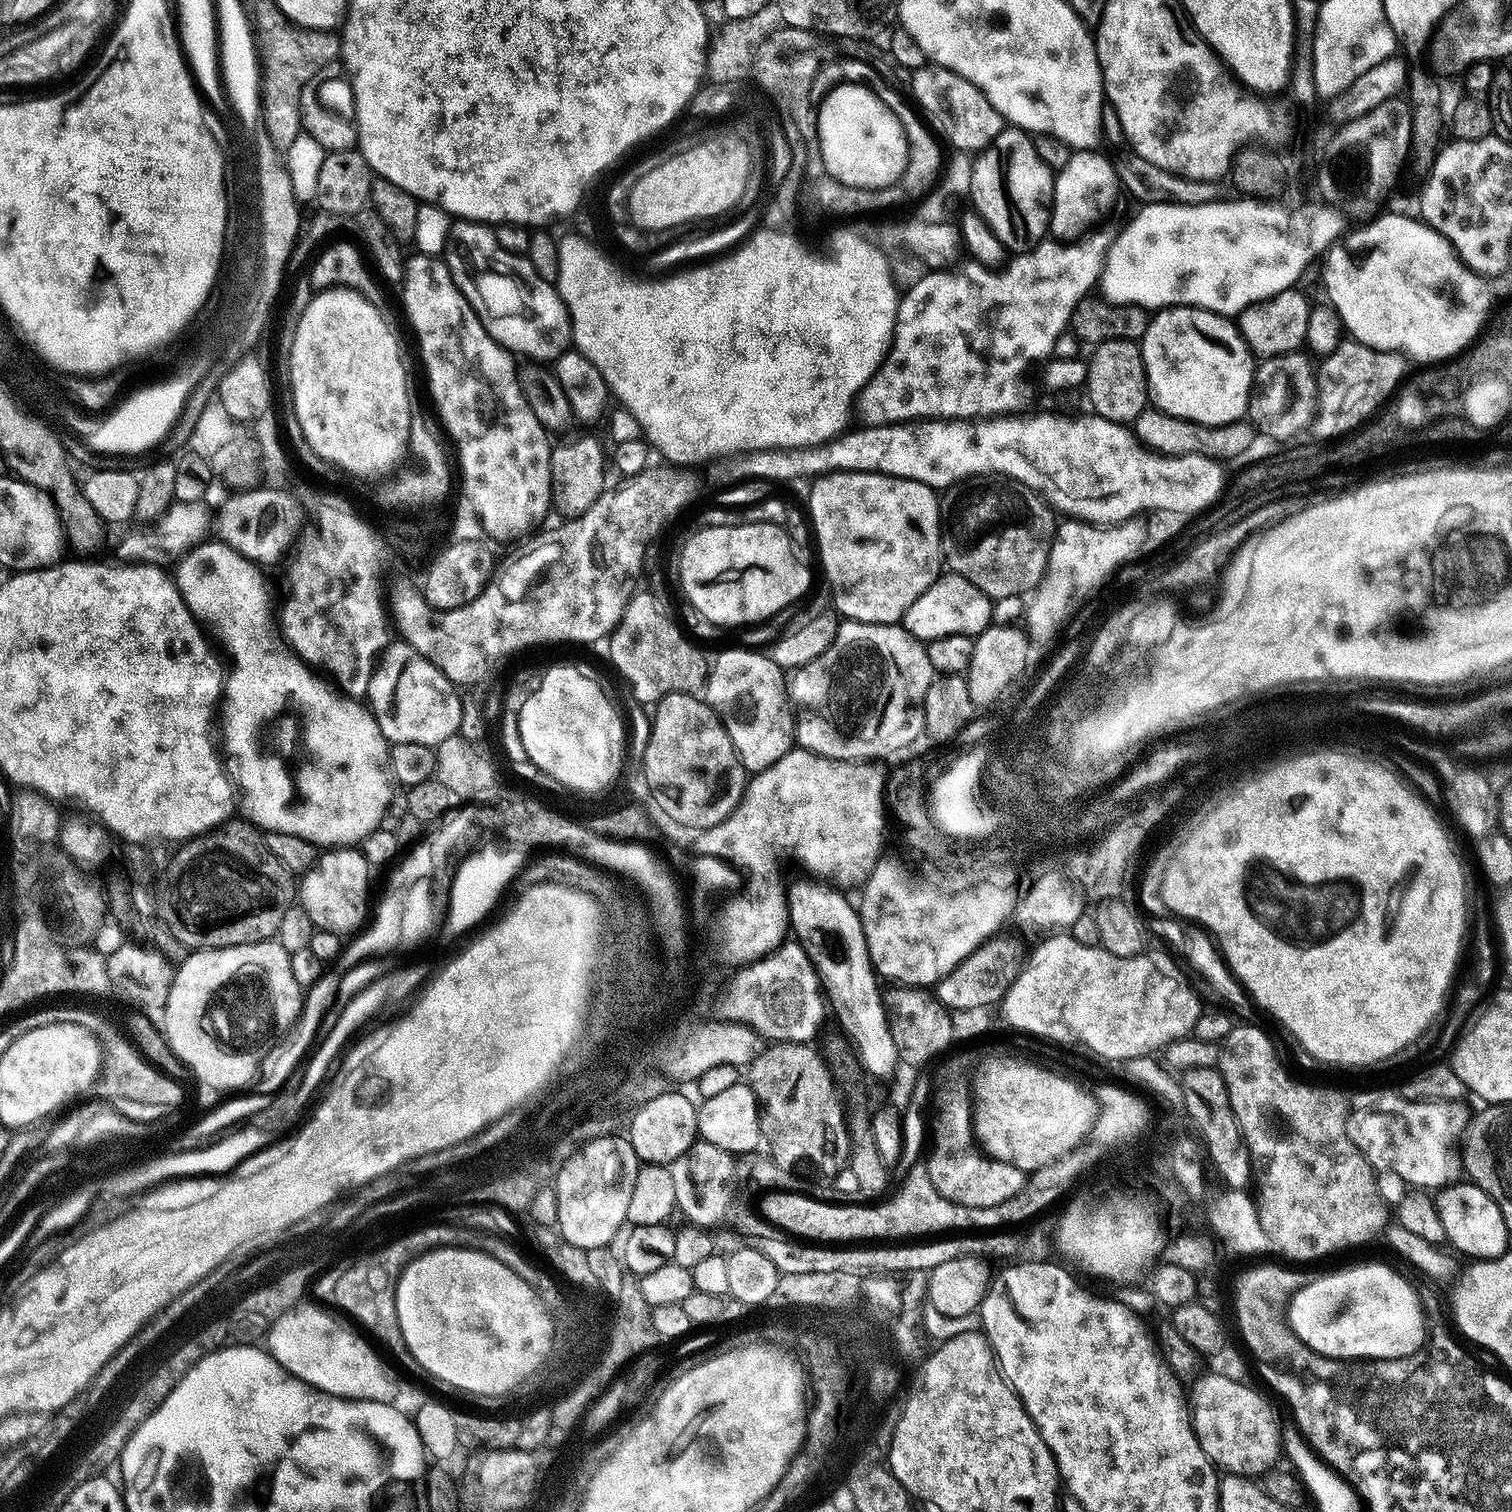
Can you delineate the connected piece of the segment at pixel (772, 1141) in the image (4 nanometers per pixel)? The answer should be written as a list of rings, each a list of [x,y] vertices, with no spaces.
[[[772,1042],[757,1052],[752,1063],[746,1068],[746,1080],[750,1085],[756,1102],[760,1105],[760,1130],[763,1143],[768,1144],[767,1151],[781,1165],[800,1164],[803,1160],[813,1160],[828,1178],[836,1177],[848,1163],[848,1123],[845,1105],[840,1105],[840,1096],[836,1093],[837,1081],[828,1061],[818,1051],[807,1044],[781,1044]]]

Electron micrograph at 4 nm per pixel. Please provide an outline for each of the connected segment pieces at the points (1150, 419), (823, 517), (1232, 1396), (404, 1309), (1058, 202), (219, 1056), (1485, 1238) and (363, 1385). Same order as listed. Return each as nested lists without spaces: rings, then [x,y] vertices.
[[[1155,406],[1145,408],[1142,414],[1134,421],[1136,437],[1145,448],[1160,452],[1164,456],[1201,456],[1227,462],[1244,456],[1252,448],[1252,443],[1258,440],[1258,433],[1247,419],[1235,420],[1233,424],[1222,426],[1206,426],[1198,422],[1190,422],[1186,418],[1178,418],[1160,411]]]
[[[831,472],[815,477],[811,481],[812,493],[808,496],[808,508],[812,511],[812,528],[816,531],[816,544],[820,547],[820,564],[824,567],[824,576],[832,587],[832,600],[835,611],[841,617],[866,622],[867,624],[900,624],[906,610],[920,597],[942,572],[942,553],[940,550],[940,500],[937,489],[926,486],[917,480],[907,480],[897,476],[887,476],[881,472]]]
[[[1211,1374],[1201,1375],[1195,1381],[1190,1392],[1190,1411],[1192,1413],[1192,1429],[1196,1432],[1202,1450],[1216,1465],[1217,1469],[1234,1476],[1260,1478],[1277,1467],[1276,1459],[1282,1456],[1281,1421],[1276,1421],[1276,1412],[1272,1404],[1256,1388],[1249,1383],[1230,1381],[1228,1378]]]
[[[471,1246],[436,1248],[432,1252],[425,1252],[423,1256],[406,1265],[396,1284],[396,1309],[402,1338],[406,1338],[406,1346],[410,1350],[410,1354],[414,1354],[414,1358],[428,1372],[429,1377],[433,1381],[441,1380],[442,1383],[449,1384],[450,1387],[457,1388],[460,1392],[469,1392],[472,1396],[480,1396],[483,1392],[500,1394],[503,1388],[512,1388],[512,1383],[520,1380],[521,1374],[542,1362],[545,1350],[557,1339],[558,1324],[552,1320],[552,1316],[541,1302],[539,1294],[528,1286],[518,1274],[510,1270],[509,1266],[503,1265],[496,1258],[477,1251]]]
[[[1100,150],[1073,151],[1070,162],[1062,166],[1054,176],[1052,185],[1052,217],[1048,231],[1061,242],[1076,242],[1087,228],[1092,228],[1112,207],[1122,193],[1122,185],[1116,165],[1107,160]]]
[[[275,938],[229,948],[202,948],[187,955],[180,968],[178,964],[175,969],[162,1013],[162,1031],[172,1052],[180,1052],[183,1056],[180,1064],[196,1075],[197,1085],[215,1084],[220,1092],[227,1092],[242,1088],[253,1079],[252,1084],[257,1079],[260,1063],[267,1061],[272,1048],[293,1031],[304,1005],[305,997],[290,970],[291,955]]]
[[[1452,1182],[1447,1188],[1435,1193],[1438,1218],[1442,1218],[1442,1226],[1446,1230],[1446,1241],[1461,1257],[1472,1256],[1473,1261],[1493,1260],[1503,1252],[1509,1251],[1508,1236],[1510,1230],[1506,1226],[1506,1218],[1502,1218],[1502,1210],[1494,1198],[1486,1190],[1471,1182]]]
[[[302,1307],[289,1309],[272,1323],[266,1337],[266,1348],[270,1355],[291,1376],[305,1380],[320,1392],[342,1396],[345,1400],[391,1402],[395,1398],[398,1380],[388,1373],[379,1354],[367,1344],[369,1341],[359,1331],[356,1333],[343,1328],[334,1317],[323,1312],[323,1307]]]

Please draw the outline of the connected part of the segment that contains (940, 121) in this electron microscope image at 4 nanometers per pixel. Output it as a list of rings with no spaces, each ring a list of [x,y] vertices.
[[[925,63],[924,67],[917,68],[911,73],[912,96],[921,113],[926,117],[937,137],[949,140],[956,148],[964,152],[979,153],[998,138],[998,134],[1006,127],[1004,117],[994,110],[994,106],[966,78],[954,74],[954,70],[941,68],[938,64]]]

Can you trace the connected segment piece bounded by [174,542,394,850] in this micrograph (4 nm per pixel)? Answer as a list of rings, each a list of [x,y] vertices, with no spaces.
[[[205,542],[200,544],[197,548],[192,548],[191,551],[187,553],[177,564],[180,564],[176,568],[176,572],[174,571],[174,579],[176,582],[176,589],[180,591],[182,594],[182,598],[186,602],[186,606],[191,610],[193,616],[196,617],[197,620],[200,621],[201,625],[213,637],[214,635],[220,639],[220,644],[222,647],[228,651],[228,656],[232,659],[232,668],[231,664],[230,667],[227,669],[226,672],[226,679],[224,682],[224,691],[222,693],[222,709],[224,708],[224,713],[219,713],[218,716],[218,728],[221,728],[224,731],[224,748],[226,751],[229,752],[232,756],[237,756],[240,761],[236,764],[236,776],[234,772],[234,780],[235,783],[238,785],[238,808],[242,811],[243,819],[247,820],[249,824],[255,824],[257,828],[263,830],[265,833],[269,832],[281,832],[282,834],[298,834],[298,838],[306,838],[310,841],[311,844],[315,844],[319,846],[321,849],[324,850],[331,850],[333,848],[347,848],[349,846],[356,846],[359,845],[362,841],[366,839],[366,837],[375,832],[377,828],[379,828],[380,823],[382,822],[385,815],[390,812],[392,807],[392,784],[394,785],[394,773],[390,767],[390,745],[386,737],[382,734],[382,730],[378,726],[378,722],[376,721],[375,716],[372,715],[371,711],[359,699],[350,697],[345,695],[343,691],[337,690],[335,687],[334,689],[331,688],[330,685],[327,684],[326,681],[323,680],[325,677],[321,675],[319,671],[313,670],[309,665],[305,664],[303,660],[300,659],[299,656],[296,655],[295,652],[292,651],[291,648],[288,647],[288,641],[284,639],[281,629],[278,627],[278,612],[275,608],[272,609],[272,592],[268,589],[268,580],[266,577],[263,576],[261,565],[255,564],[252,560],[247,560],[245,556],[242,554],[238,554],[238,550],[234,550],[230,545],[225,544],[223,542],[215,542],[216,544],[212,544],[213,542]]]

